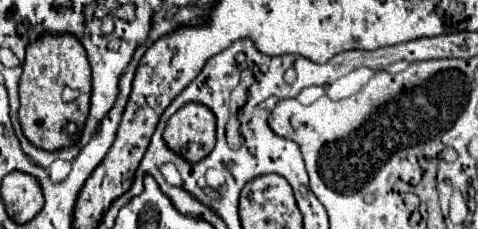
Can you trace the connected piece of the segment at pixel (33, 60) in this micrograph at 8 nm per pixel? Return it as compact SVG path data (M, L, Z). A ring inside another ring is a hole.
M42 35L36 43L30 43L26 49L26 61L22 65L24 73L19 81L20 108L18 117L26 139L44 151L58 151L74 145L66 133L62 133L62 125L66 121L86 123L90 113L90 65L86 59L86 51L80 41L72 35ZM62 89L78 89L80 97L74 103L62 101Z

